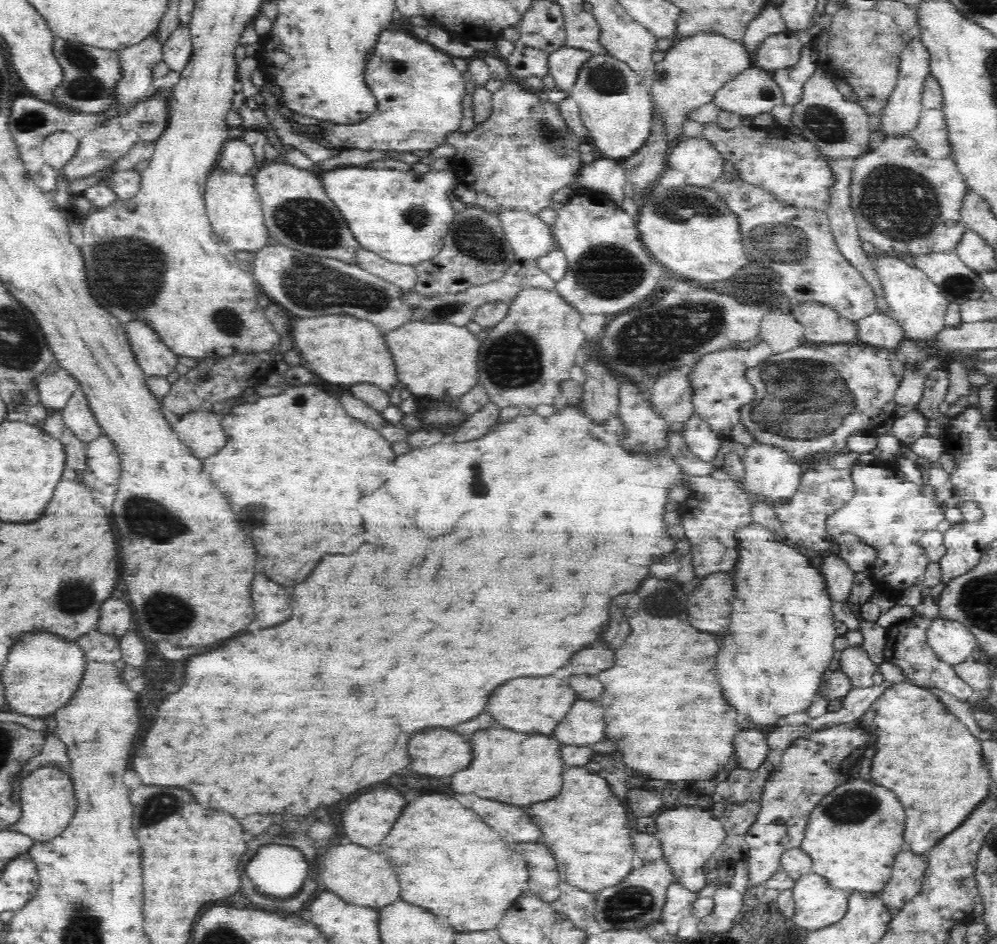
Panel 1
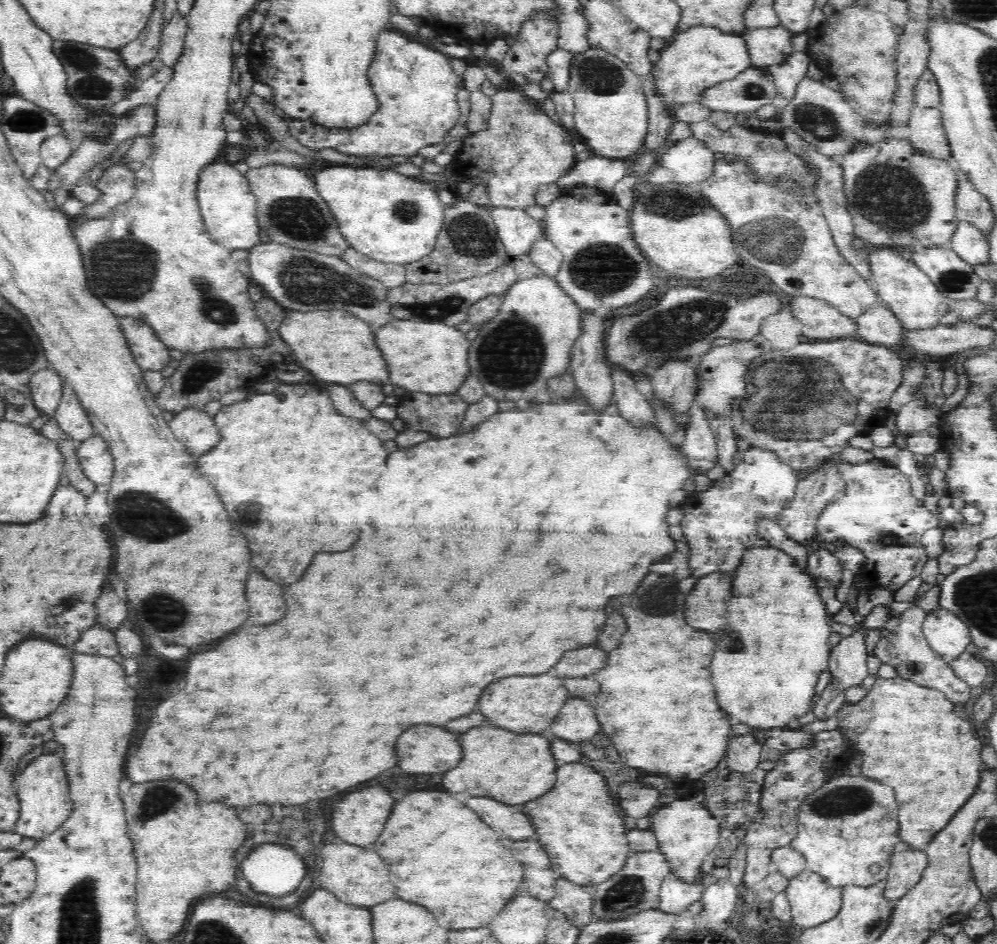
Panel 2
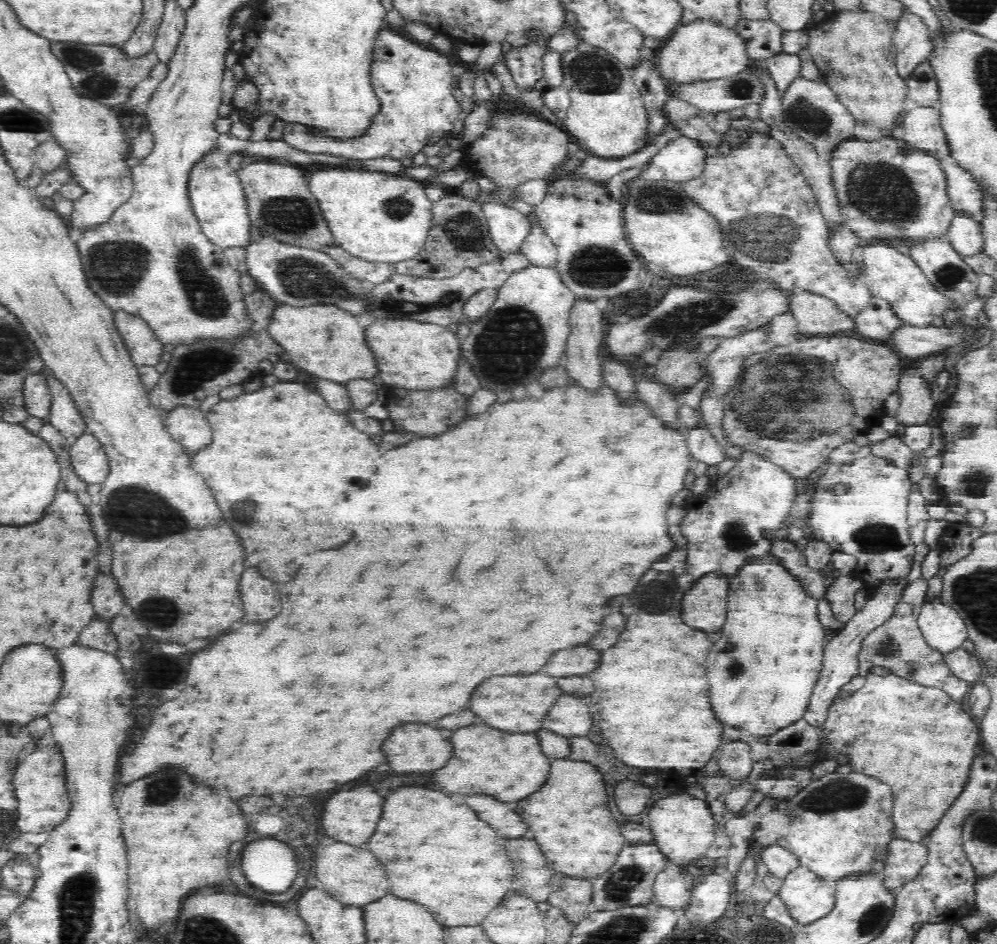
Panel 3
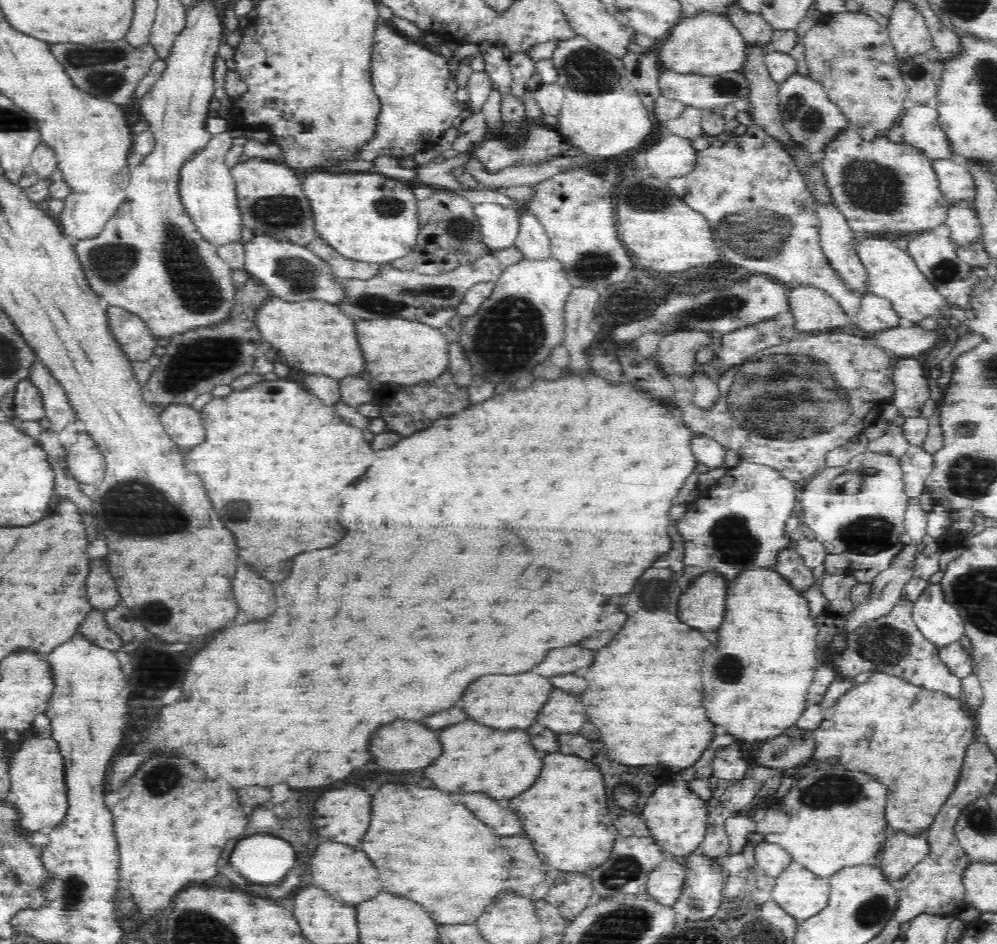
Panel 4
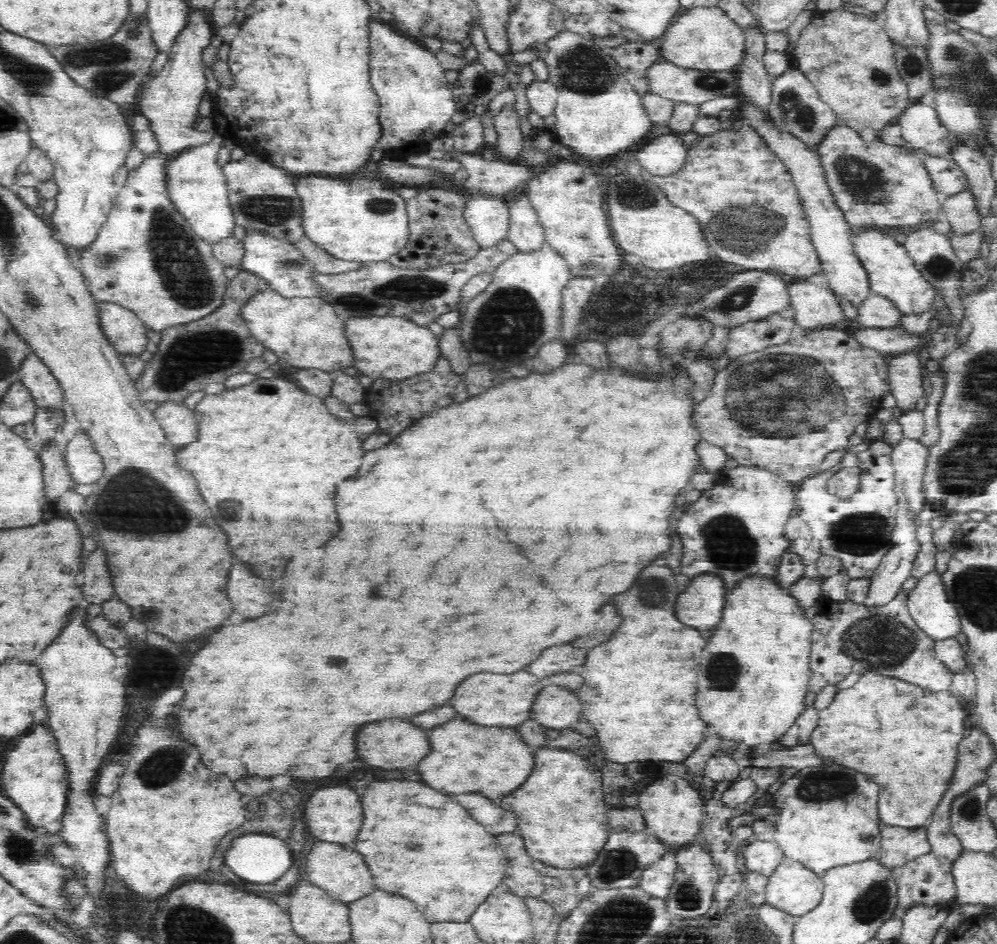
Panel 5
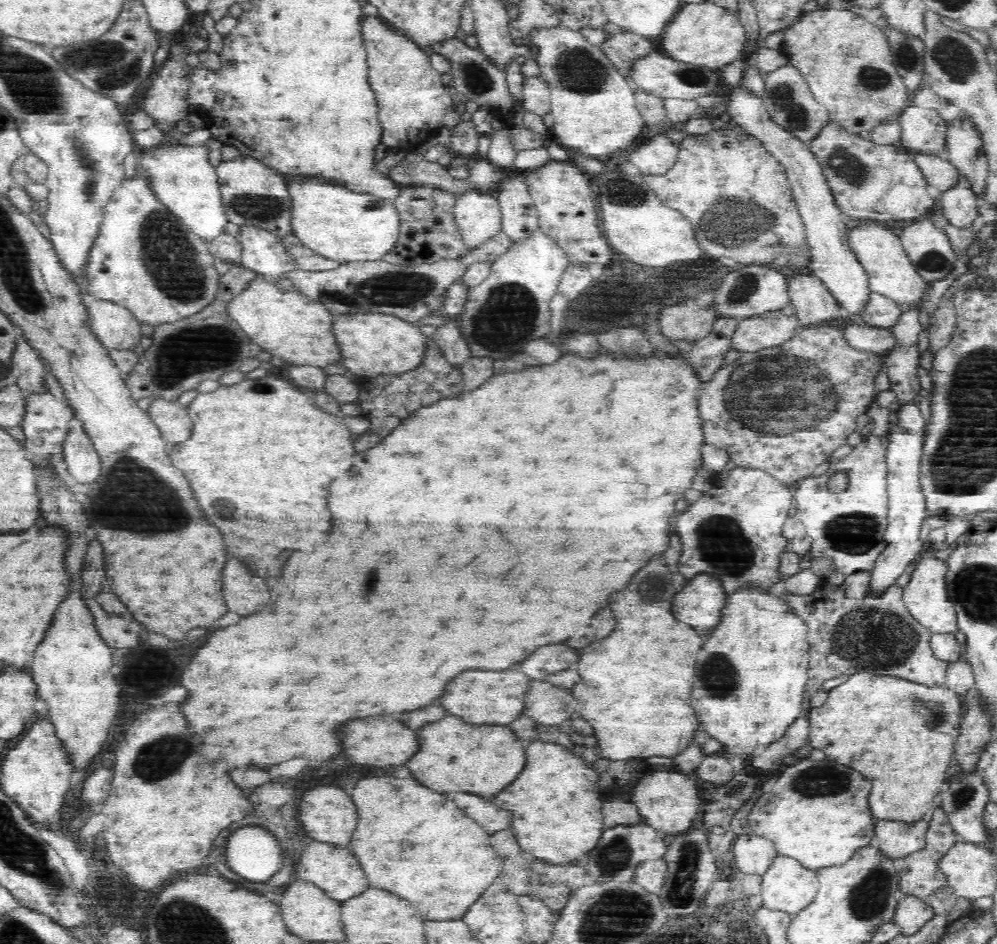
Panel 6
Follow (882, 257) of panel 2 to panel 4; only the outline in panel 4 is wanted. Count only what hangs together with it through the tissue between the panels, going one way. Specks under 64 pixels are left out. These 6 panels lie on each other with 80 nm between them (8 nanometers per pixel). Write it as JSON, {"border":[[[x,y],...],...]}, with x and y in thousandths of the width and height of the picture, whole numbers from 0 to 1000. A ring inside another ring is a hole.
{"border":[[[875,248],[873,252],[858,257],[862,275],[870,287],[872,310],[890,317],[909,343],[913,344],[931,335],[939,336],[941,328],[950,323],[949,318],[925,291],[915,272],[903,265],[895,252],[896,250]]]}

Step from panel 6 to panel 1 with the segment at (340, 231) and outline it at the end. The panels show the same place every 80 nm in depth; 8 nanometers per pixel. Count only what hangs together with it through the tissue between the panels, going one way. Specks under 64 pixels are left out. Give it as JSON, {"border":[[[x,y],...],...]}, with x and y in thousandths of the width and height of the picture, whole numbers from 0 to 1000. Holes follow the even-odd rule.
{"border":[[[350,176],[343,178],[335,178],[335,180],[329,180],[321,184],[321,193],[324,203],[335,215],[338,224],[342,227],[342,230],[347,234],[350,247],[353,248],[355,254],[359,256],[360,263],[368,265],[373,269],[380,271],[381,274],[387,275],[396,280],[417,281],[421,279],[427,279],[433,275],[434,271],[438,270],[441,262],[444,261],[444,252],[448,248],[448,244],[454,232],[455,222],[452,217],[450,209],[455,199],[455,195],[460,193],[458,186],[449,178],[443,181],[429,181],[425,183],[417,183],[411,179],[410,181],[403,181],[399,179],[380,179],[373,176]]]}

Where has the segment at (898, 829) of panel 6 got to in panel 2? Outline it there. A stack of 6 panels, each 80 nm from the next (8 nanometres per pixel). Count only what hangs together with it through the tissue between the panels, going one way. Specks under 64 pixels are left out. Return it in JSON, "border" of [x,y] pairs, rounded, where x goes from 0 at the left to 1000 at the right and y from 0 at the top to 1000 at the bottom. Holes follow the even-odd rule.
{"border":[[[901,891],[891,911],[891,928],[889,928],[888,948],[895,956],[915,941],[925,928],[930,912],[930,905],[925,897],[915,897],[909,891]]]}

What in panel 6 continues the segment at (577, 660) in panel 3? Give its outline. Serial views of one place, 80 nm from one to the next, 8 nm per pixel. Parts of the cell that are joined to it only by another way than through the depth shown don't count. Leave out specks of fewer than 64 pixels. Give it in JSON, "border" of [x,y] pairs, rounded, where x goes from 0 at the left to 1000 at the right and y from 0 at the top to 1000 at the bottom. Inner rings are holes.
{"border":[[[546,684],[536,689],[532,695],[528,695],[520,710],[532,719],[547,720],[548,716],[561,710],[570,710],[580,699],[580,695],[570,684]]]}

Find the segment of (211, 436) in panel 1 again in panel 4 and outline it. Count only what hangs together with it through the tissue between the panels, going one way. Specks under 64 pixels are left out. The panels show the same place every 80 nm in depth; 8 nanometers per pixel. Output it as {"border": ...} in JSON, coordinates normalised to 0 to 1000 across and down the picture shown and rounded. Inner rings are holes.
{"border":[[[168,428],[159,439],[159,446],[183,478],[204,467],[204,447],[200,436],[192,429]]]}

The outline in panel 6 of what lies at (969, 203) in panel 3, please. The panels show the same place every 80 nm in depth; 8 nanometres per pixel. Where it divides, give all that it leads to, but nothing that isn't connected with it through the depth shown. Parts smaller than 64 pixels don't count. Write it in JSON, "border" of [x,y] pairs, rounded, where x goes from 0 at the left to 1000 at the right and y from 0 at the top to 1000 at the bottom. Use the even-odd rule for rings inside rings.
{"border":[[[917,160],[916,171],[928,189],[929,197],[936,197],[943,203],[951,201],[963,185],[962,180],[947,164],[929,164]]]}

